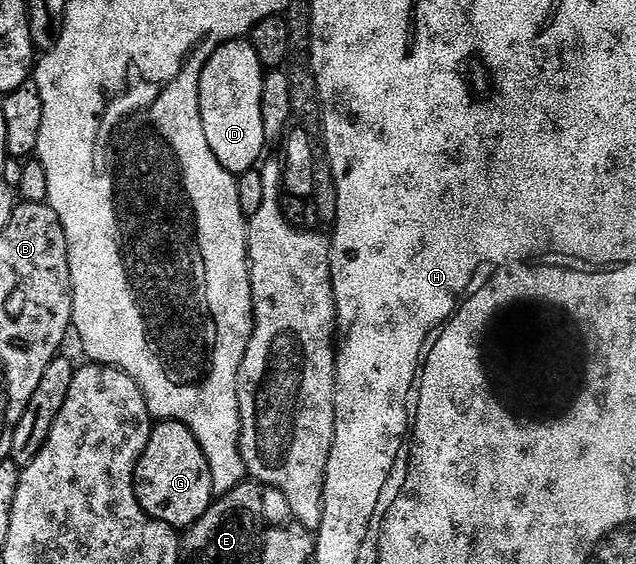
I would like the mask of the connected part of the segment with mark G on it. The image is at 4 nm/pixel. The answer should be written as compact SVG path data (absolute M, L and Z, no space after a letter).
M160 420L152 427L152 435L142 452L142 456L136 461L136 471L132 477L136 499L144 513L155 522L161 522L167 526L183 532L206 513L212 507L214 495L212 492L212 477L210 476L210 464L190 428L181 422Z

